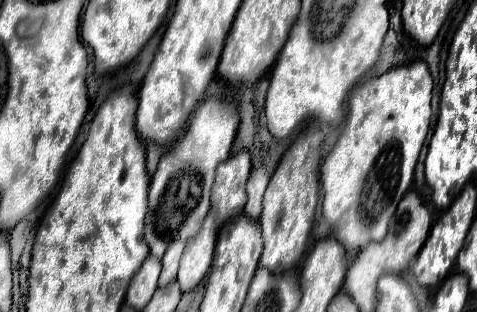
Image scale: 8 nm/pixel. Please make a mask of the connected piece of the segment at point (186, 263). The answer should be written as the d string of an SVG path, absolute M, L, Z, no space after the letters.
M210 212L208 220L204 220L204 228L198 232L198 236L188 240L188 244L186 244L186 250L180 260L180 270L178 270L178 284L180 284L182 292L194 290L202 282L206 272L210 270L212 254L214 254L214 246L216 246L214 220L216 218Z

